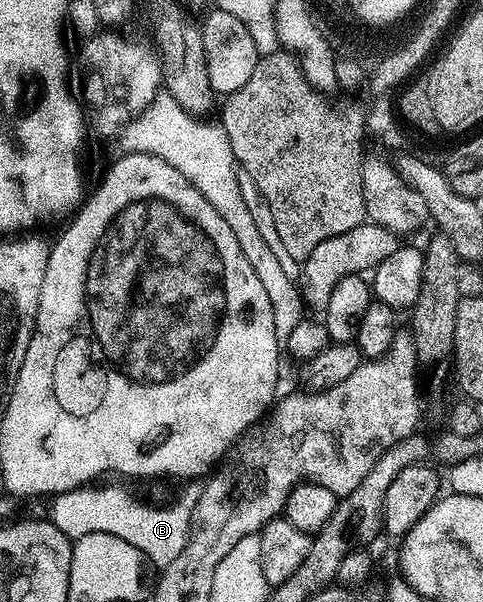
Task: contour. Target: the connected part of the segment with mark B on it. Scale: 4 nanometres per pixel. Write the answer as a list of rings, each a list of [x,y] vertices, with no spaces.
[[[86,484],[76,490],[68,490],[56,495],[52,499],[53,507],[47,514],[48,521],[52,522],[59,532],[66,534],[69,539],[76,540],[87,536],[91,532],[107,532],[111,536],[119,536],[119,540],[127,540],[136,550],[140,550],[142,555],[150,563],[153,562],[157,568],[164,568],[183,552],[183,548],[189,539],[189,525],[191,524],[191,512],[198,509],[196,485],[189,484],[185,491],[178,496],[177,502],[170,506],[152,506],[149,502],[140,502],[133,494],[128,494],[121,486],[97,486],[98,484]]]

